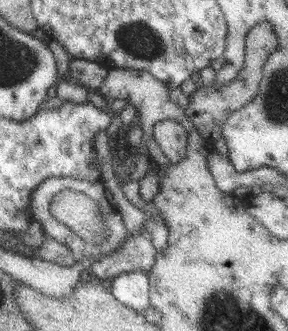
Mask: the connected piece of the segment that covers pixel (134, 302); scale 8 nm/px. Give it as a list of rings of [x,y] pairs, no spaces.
[[[132,271],[112,278],[109,291],[124,306],[142,313],[149,307],[149,280],[147,273]]]

